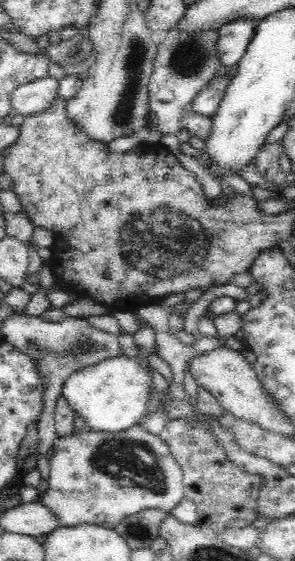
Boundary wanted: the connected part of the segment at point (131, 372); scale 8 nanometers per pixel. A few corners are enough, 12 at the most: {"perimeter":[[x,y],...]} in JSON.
{"perimeter":[[123,354],[78,369],[61,395],[90,431],[133,430],[151,375]]}

